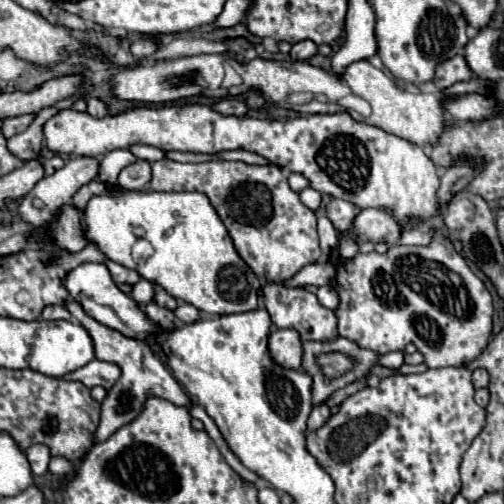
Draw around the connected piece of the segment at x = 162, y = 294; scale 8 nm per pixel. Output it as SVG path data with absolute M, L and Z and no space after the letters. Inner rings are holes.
M154 287L154 303L158 303L160 307L166 307L166 309L170 309L170 311L174 311L176 307L178 307L178 303L176 303L176 299L172 297L172 295L168 295L162 287Z

